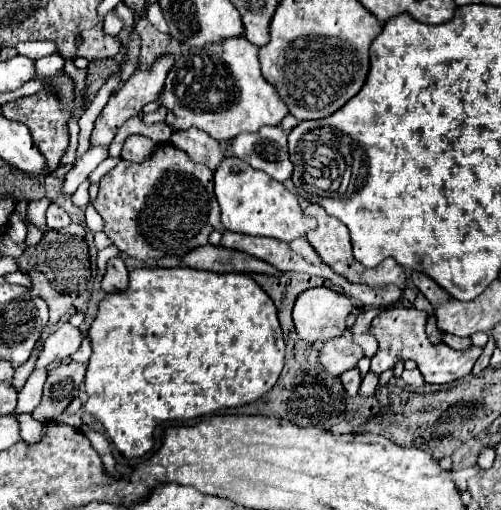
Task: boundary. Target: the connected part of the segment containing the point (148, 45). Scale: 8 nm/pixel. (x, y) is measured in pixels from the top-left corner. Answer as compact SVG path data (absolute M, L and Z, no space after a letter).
M145 17L135 23L137 35L141 39L141 53L139 53L139 69L147 71L163 55L179 55L181 43L173 41L173 37L159 33Z

